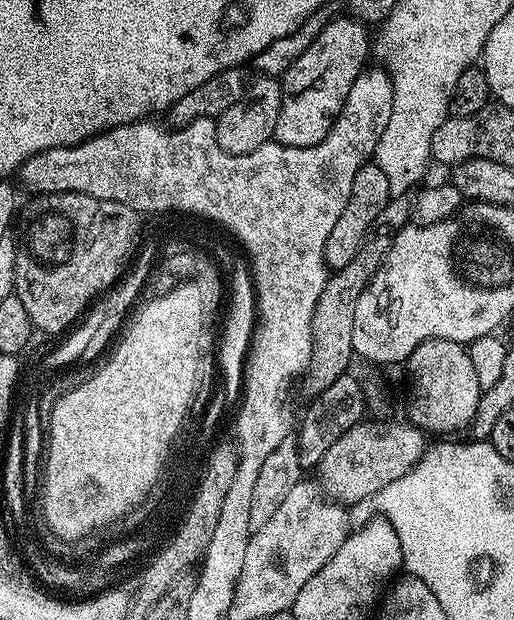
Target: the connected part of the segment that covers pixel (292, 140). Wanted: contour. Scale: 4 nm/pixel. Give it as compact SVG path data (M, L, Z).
M343 16L337 17L336 20L335 17L328 19L327 25L323 27L321 34L317 34L317 38L313 38L313 42L305 50L305 54L301 54L301 58L297 58L297 62L293 62L289 66L289 70L283 73L281 77L283 101L274 134L274 139L278 143L290 148L308 148L325 139L343 108L345 98L349 94L349 86L353 86L359 73L364 71L366 64L363 63L366 62L367 56L369 60L368 29L358 20Z

